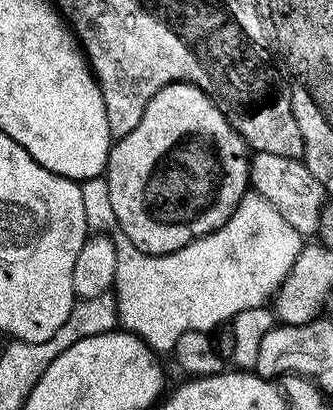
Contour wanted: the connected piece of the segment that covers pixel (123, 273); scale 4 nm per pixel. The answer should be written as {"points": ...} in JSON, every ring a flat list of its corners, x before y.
{"points":[[248,191,244,193,239,206,233,215,220,229,197,237,184,249,175,253,166,253,155,257,151,253,143,253,126,235,115,231,110,239,116,249,116,275,113,286,119,325,128,333,135,333,147,343,156,354,170,354,175,348,177,339,185,335,185,331,201,331,211,333,223,322,230,322,239,312,247,308,266,306,272,300,273,294,289,275,297,255,303,250,305,241,301,234,259,193]]}

